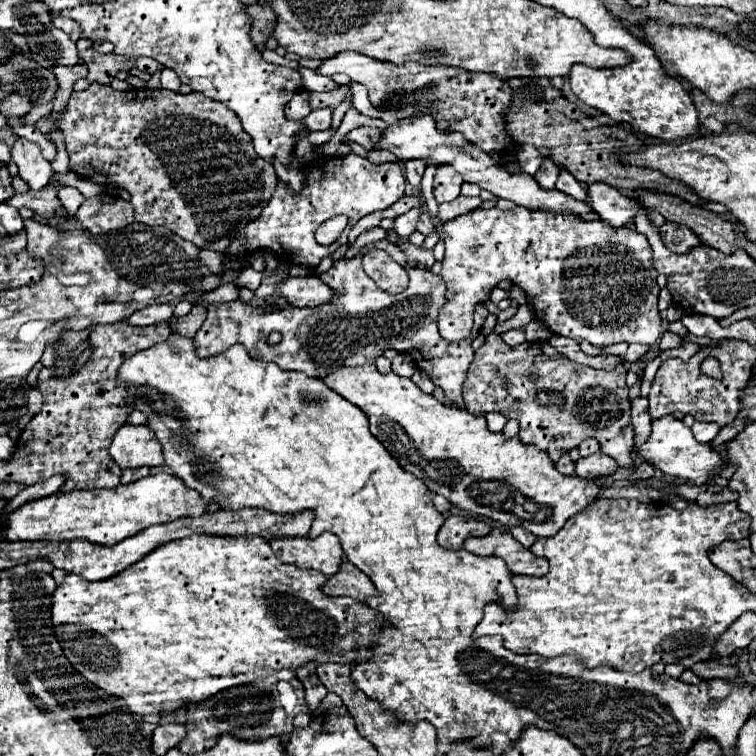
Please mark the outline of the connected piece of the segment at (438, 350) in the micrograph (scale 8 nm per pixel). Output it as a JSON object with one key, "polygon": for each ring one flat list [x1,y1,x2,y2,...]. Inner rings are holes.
{"polygon":[[363,249,357,257,353,257,349,261,347,259,339,259,339,261,333,263,333,267,329,271,325,271,325,273,319,275,335,291,333,301,327,303,327,305,323,305,323,307,293,309,291,305,287,305,287,307,269,307,269,311,261,311,259,307,253,307,253,305,243,303,243,301,231,301,231,303,211,305,205,323,201,325,201,329,197,331,197,335,193,339,197,355,199,357,213,357,213,355,219,355,221,351,227,351,231,345,241,343,253,359,273,361,283,371,303,371,309,377,319,377,321,379,329,371,337,369,337,365,341,365,341,367,359,367,359,365,375,361,387,349,395,349,397,353,409,353,409,355,413,355,415,357,413,359,415,365,419,369,423,369,437,387,443,389,443,393,447,395,449,403,453,403,459,409,465,409,465,403,461,399,461,387,463,387,467,369,469,369,469,365,473,361,471,341,479,335,479,331,481,331,481,327,483,327,489,311,485,309,485,305,477,305,475,325,473,325,471,337,463,339,463,341,449,343,437,331,437,313,439,313,441,305,445,303,445,283,441,281,441,277,433,275,429,269,409,267,407,273,409,273,411,283,409,283,407,291,399,293,399,295,391,295,391,293,385,293,383,289,379,289,375,285,375,281,363,271,361,259,363,259,365,253,367,253,367,249],[271,331,279,331,283,335,283,339,281,339,279,345,269,345,267,343,267,337,269,337]]}

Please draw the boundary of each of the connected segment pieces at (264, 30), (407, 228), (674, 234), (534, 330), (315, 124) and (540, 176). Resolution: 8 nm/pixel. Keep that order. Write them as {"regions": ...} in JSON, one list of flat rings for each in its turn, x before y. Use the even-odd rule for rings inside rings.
{"regions":[[[259,3,249,5,247,13,253,19,251,39,257,45,263,45,271,37,271,29,273,29,273,23,277,23,277,15,273,15,273,9,269,5,259,5]],[[411,209,411,211,403,213,401,217,397,217,395,219,395,231,397,231,397,235,409,237,415,231,415,227,417,227,419,215,421,215,421,209]],[[667,221,663,227,659,227,659,237,661,237,663,245,673,253,689,253,693,247,701,245,697,235,689,227,677,225,671,221]],[[531,321,531,323,525,327,525,335,527,335,527,341,537,343,537,341,547,341,553,333,551,333,541,321]],[[325,107,325,109,315,109,311,111,303,123,311,129,311,131,325,131,331,127,331,115,333,115,333,109]],[[545,159,543,165,539,167,535,179,537,179,537,183,539,183,543,189,553,189,559,171,561,171,561,169,559,169,559,165,557,165,553,159]]]}

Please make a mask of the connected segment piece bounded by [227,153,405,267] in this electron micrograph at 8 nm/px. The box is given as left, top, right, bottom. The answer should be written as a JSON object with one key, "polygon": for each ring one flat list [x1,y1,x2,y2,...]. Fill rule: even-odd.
{"polygon":[[349,153,345,157,333,157,333,159,321,159,321,163,313,163,309,171,305,173,305,187,297,195,285,183,279,181,273,199,263,209,261,217,245,225,237,233,237,237,231,241,227,255,245,257,249,253,269,249,277,255,279,261,289,265,303,265,303,267,317,267,319,261,333,251,337,251,343,243,347,243,349,229,365,215,383,211,391,207,395,201,399,201,405,193,405,173,401,163,385,163,385,165,373,165,365,157,359,157,357,153],[335,215,347,215,349,227,329,247,323,247,315,241,313,233,315,229,335,217]]}

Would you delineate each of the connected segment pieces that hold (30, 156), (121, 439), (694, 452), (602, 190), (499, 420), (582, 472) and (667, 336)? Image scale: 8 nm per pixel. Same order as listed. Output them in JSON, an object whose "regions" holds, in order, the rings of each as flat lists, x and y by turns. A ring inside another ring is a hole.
{"regions":[[[17,139,11,147,11,157,19,167,19,177,29,183,31,189,41,189,49,183,53,169,51,163,43,159,41,149,37,143,27,139]],[[123,425,113,437,109,453,121,469,165,465,161,455,161,443,157,443,157,437,147,425]],[[673,415,653,419,651,425,653,425,653,431,651,431,649,439,641,447,637,447,637,453,643,461,651,463,653,467,663,471,665,475,673,475,677,479,691,481,695,485,705,485,707,479,723,465,723,459,719,457,719,453,711,445,699,443,693,437,691,429,683,421,675,419]],[[605,183,589,185,587,197,593,205,593,211,601,215,601,219,607,221,611,227,623,227,641,209,639,201,635,201,629,195,623,195,619,189,609,187]],[[489,413,485,419,487,419,487,425,489,425,489,429,493,433,501,433,503,427,505,427,505,423,507,423,507,419,503,419,499,413]],[[595,453,589,457,583,457,575,463,575,471,581,479,599,479,599,477,607,477,611,473,615,473,619,469,619,465,603,455,603,453]],[[665,331,665,333,663,333,663,337,661,337,661,343,659,343,659,347,665,351,665,349,679,347,681,343,683,343,683,339,681,339,679,335,675,335,675,333,671,333,671,331]]]}

